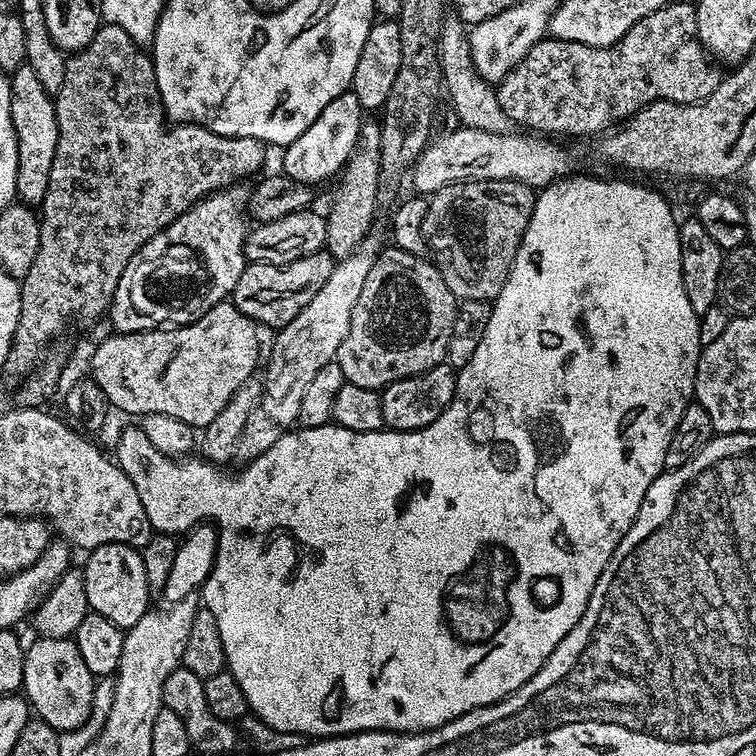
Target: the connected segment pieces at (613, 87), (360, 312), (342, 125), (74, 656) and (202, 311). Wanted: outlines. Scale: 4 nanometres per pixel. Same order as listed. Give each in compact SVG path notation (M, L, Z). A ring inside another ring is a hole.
M668 2L663 8L654 10L654 14L646 14L646 18L634 22L634 26L626 30L623 38L608 48L586 46L573 40L539 40L528 51L526 58L522 58L522 62L518 62L518 66L514 66L514 70L510 70L510 74L506 74L506 78L495 85L495 90L498 106L506 110L506 118L510 118L513 125L521 129L531 130L536 134L551 134L556 138L588 136L591 132L599 133L600 124L611 125L617 119L616 92L656 92L652 94L659 94L664 98L679 97L679 92L684 98L691 97L688 96L691 92L707 94L713 92L721 82L722 71L720 72L719 67L721 65L708 55L700 40L695 3Z
M395 246L385 247L376 257L370 274L366 274L362 294L358 294L358 306L354 306L354 314L350 318L350 330L346 330L346 338L342 338L338 346L334 363L342 366L347 383L377 390L383 390L390 382L422 374L445 363L457 307L455 294L450 286L446 286L442 274L431 259L403 252Z
M350 90L343 92L299 138L283 149L284 168L283 175L306 183L311 186L319 186L323 180L331 176L337 177L352 159L352 151L356 149L356 143L360 137L360 128L366 122L366 110L358 102L358 98Z
M40 636L29 646L28 653L23 653L22 663L24 666L24 679L22 681L24 689L22 692L31 711L39 719L46 721L51 728L56 729L59 733L74 730L78 726L82 726L82 722L86 722L94 698L96 680L90 674L90 670L86 670L86 662L82 662L82 654L78 654L75 639Z
M237 182L230 188L221 188L219 192L211 192L209 196L192 205L190 210L186 210L174 222L170 222L158 234L154 234L154 238L147 240L138 251L134 254L134 258L130 258L130 262L126 262L126 270L122 270L122 278L118 278L118 286L112 295L112 305L106 313L107 319L112 319L112 324L117 333L125 332L154 332L161 328L169 326L179 326L181 324L193 324L198 318L202 318L206 314L206 310L210 310L215 304L223 304L231 297L232 291L238 285L238 278L242 276L246 261L244 259L244 240L248 237L250 224L245 219L245 209L248 207L249 189L243 183Z

